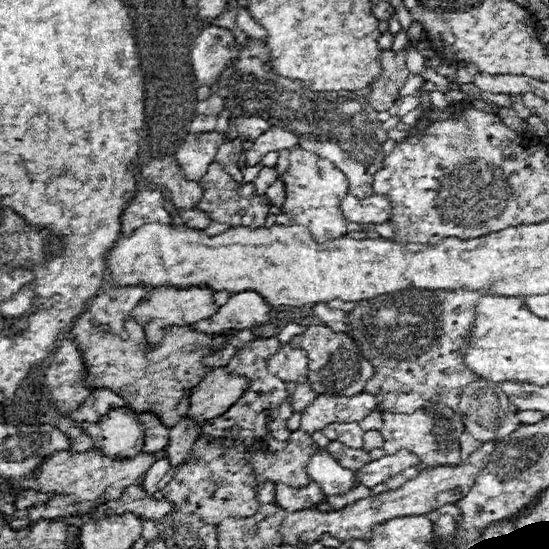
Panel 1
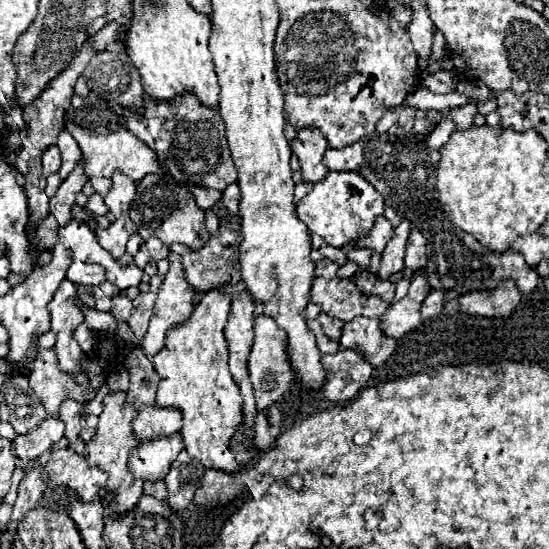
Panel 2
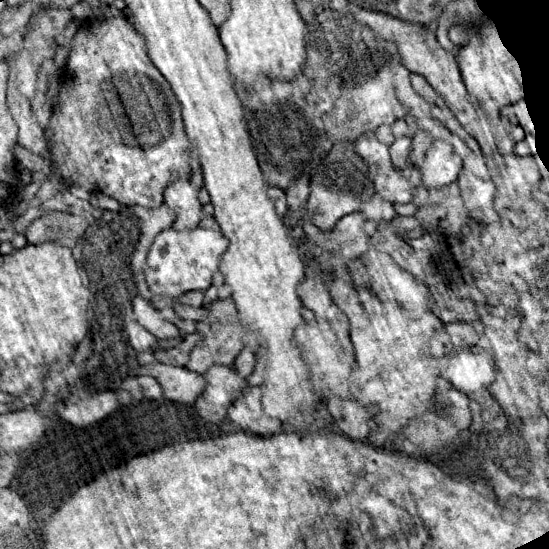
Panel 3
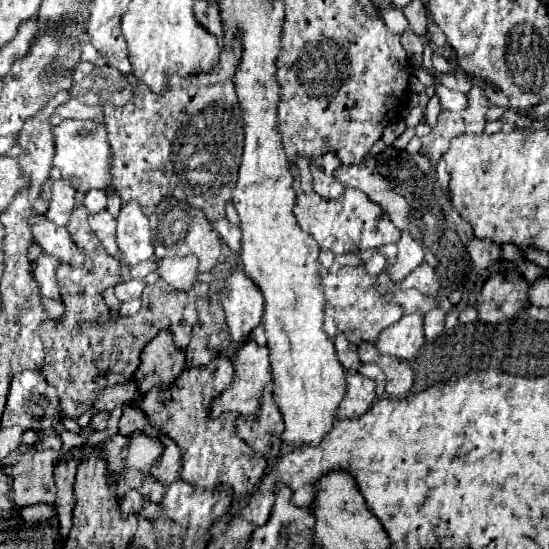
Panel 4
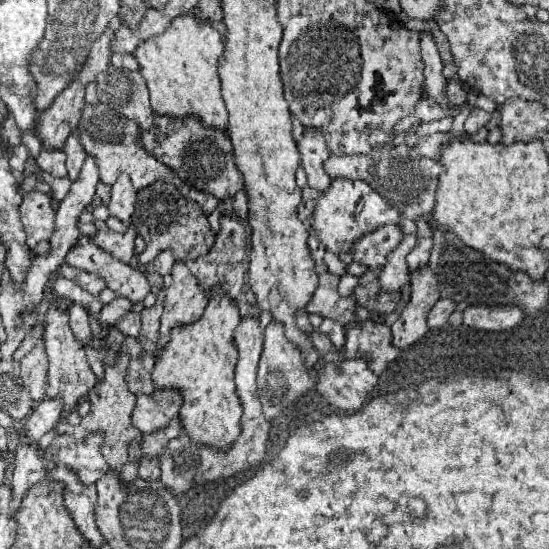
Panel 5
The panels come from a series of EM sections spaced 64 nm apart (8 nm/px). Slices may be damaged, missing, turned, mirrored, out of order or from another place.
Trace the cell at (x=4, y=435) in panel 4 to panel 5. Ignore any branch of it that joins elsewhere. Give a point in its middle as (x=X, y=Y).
(x=49, y=412)

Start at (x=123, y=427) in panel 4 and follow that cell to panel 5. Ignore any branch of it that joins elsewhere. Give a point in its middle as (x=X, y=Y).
(x=151, y=413)

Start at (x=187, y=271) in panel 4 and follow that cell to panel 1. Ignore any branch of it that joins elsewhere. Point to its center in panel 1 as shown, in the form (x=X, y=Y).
(x=289, y=364)

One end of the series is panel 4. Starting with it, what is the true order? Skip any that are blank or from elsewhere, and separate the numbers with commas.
4, 1, 3, 2, 5

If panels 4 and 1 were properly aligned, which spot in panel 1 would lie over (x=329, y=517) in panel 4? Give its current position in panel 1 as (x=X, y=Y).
(x=25, y=258)

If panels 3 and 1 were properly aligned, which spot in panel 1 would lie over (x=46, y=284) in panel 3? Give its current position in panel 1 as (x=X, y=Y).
(x=335, y=55)

